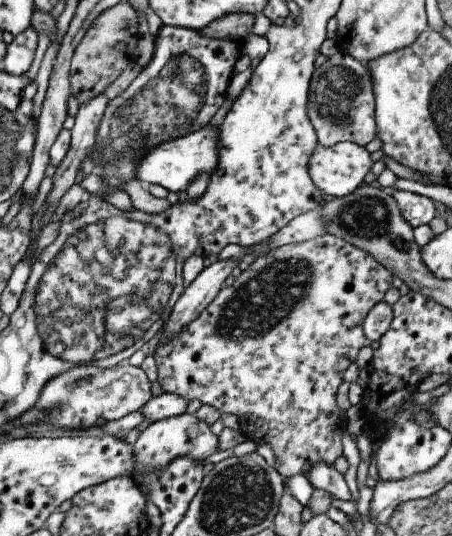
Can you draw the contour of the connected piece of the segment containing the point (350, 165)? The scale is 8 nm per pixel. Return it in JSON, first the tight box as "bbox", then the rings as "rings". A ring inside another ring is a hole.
{"bbox":[308,142,373,198],"rings":[[[339,142],[332,146],[317,144],[308,161],[309,177],[323,192],[335,198],[352,194],[361,184],[363,178],[370,172],[373,161],[370,153],[360,145],[351,142]]]}

